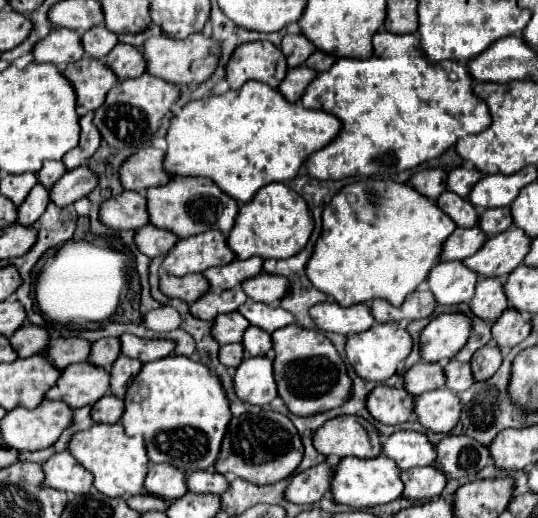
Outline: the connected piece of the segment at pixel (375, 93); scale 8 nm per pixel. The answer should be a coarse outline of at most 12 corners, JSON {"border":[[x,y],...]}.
{"border":[[416,33],[318,73],[342,121],[310,177],[400,173],[488,129],[466,63]]}

